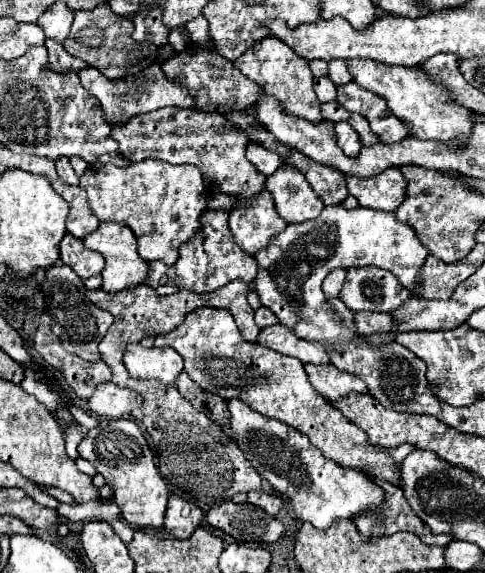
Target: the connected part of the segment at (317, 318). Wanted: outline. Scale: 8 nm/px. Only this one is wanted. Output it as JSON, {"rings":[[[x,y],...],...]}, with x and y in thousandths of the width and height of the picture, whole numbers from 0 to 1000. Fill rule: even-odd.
{"rings":[[[703,356],[670,360],[658,380],[625,387],[625,391],[596,391],[592,401],[571,408],[546,436],[526,443],[526,454],[534,461],[534,475],[526,485],[526,510],[534,513],[538,531],[575,555],[575,565],[600,572],[612,586],[629,593],[670,597],[670,604],[678,604],[678,614],[682,614],[682,569],[707,569],[711,565],[707,558],[728,558],[728,545],[699,520],[666,517],[662,510],[666,485],[691,468],[777,464],[777,468],[794,468],[810,475],[823,485],[823,492],[847,506],[860,496],[860,478],[880,443],[885,440],[868,429],[852,398],[831,387],[819,387],[810,370],[769,366],[748,360],[715,366]]]}

